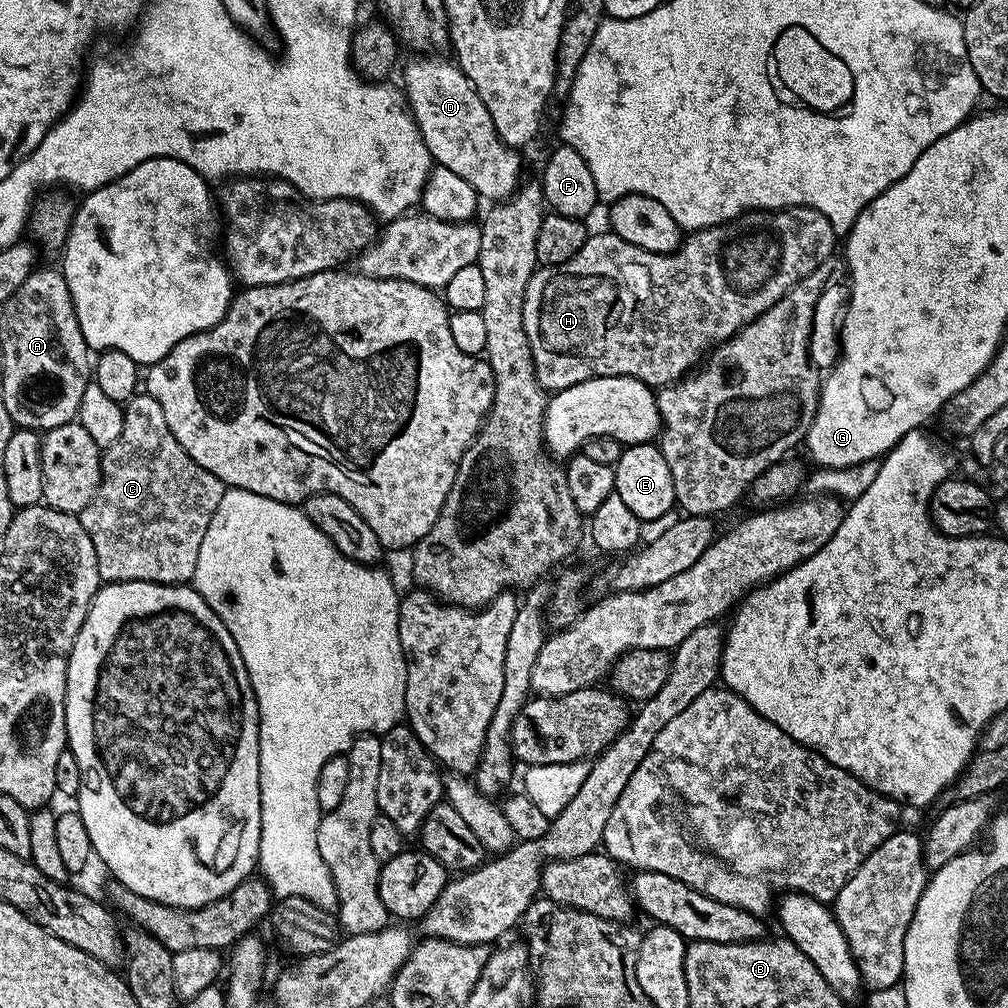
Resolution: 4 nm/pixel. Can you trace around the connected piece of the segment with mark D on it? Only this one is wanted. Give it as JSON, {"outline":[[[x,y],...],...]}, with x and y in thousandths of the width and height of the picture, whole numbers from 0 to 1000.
{"outline":[[[417,54],[401,67],[400,94],[413,120],[425,152],[436,166],[450,169],[470,185],[473,195],[485,194],[488,200],[501,199],[518,182],[516,154],[500,143],[490,129],[486,109],[474,97],[474,89],[447,59],[432,60],[432,55]]]}

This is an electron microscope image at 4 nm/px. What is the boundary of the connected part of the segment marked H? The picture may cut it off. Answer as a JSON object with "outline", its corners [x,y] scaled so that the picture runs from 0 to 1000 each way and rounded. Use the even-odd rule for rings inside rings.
{"outline":[[[776,206],[773,210],[740,210],[738,213],[733,214],[730,218],[724,218],[720,222],[709,222],[703,226],[696,226],[693,230],[688,230],[678,235],[677,241],[670,250],[662,250],[661,252],[649,252],[645,248],[637,248],[633,244],[625,244],[625,240],[621,240],[617,236],[613,236],[605,228],[599,228],[592,232],[584,233],[583,239],[577,244],[577,248],[573,248],[573,252],[569,252],[569,256],[565,256],[562,260],[557,262],[551,262],[545,266],[536,264],[533,265],[529,274],[526,276],[525,283],[521,288],[521,304],[518,306],[518,319],[520,320],[520,326],[522,327],[522,335],[524,336],[524,342],[528,348],[528,358],[532,364],[532,374],[534,379],[545,390],[557,389],[562,383],[569,383],[573,379],[581,379],[585,375],[590,373],[628,373],[637,378],[638,381],[644,383],[658,383],[661,381],[669,381],[672,377],[684,372],[699,356],[700,350],[709,345],[712,341],[717,341],[718,338],[724,336],[729,329],[735,329],[737,325],[744,320],[745,317],[751,317],[754,313],[760,308],[764,308],[764,304],[768,304],[772,301],[781,290],[788,285],[796,276],[800,276],[806,271],[812,264],[815,264],[815,260],[825,258],[827,249],[831,246],[831,235],[827,224],[823,224],[823,220],[815,212],[812,212],[807,206]]]}

